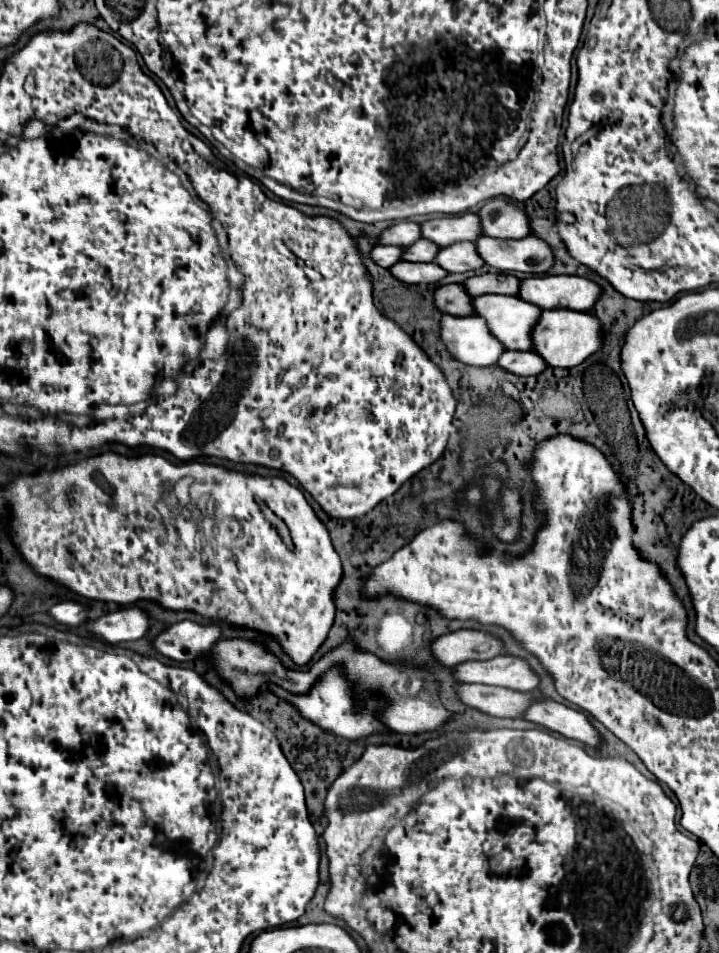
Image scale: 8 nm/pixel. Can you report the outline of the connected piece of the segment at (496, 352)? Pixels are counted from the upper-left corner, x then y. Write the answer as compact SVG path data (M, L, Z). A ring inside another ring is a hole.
M444 315L442 339L458 361L478 367L496 365L506 351L506 347L490 333L488 323L482 317Z

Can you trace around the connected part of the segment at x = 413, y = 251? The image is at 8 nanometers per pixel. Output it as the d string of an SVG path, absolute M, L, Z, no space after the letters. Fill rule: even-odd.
M418 239L412 247L406 247L404 259L406 261L434 261L440 247L436 243L430 243L428 239Z

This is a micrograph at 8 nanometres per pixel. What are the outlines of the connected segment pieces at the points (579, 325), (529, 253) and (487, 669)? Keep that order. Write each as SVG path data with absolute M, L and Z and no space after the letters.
M552 309L544 311L540 323L534 331L536 347L534 351L544 357L544 361L552 367L576 367L586 357L594 355L604 345L604 325L600 319L588 311L568 311L568 309Z
M484 235L476 241L476 249L490 267L508 273L544 275L554 267L552 247L536 235L524 239L494 239Z
M498 655L488 661L466 661L456 665L454 675L460 683L500 685L516 691L532 691L540 685L540 677L530 663L514 655Z

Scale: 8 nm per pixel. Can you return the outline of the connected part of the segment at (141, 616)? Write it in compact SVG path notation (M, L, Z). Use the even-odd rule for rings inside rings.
M124 607L96 621L88 621L88 631L106 639L112 645L124 641L136 641L146 635L148 627L150 627L150 615L140 607Z

